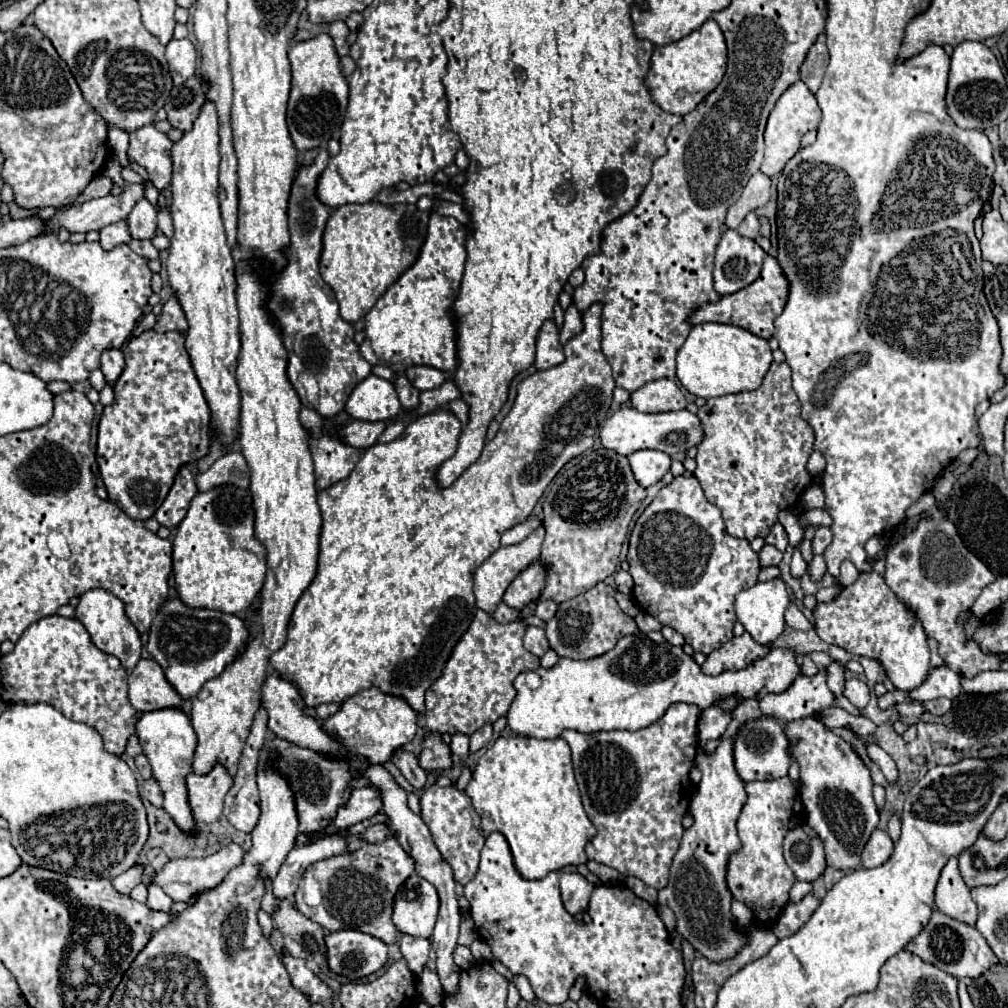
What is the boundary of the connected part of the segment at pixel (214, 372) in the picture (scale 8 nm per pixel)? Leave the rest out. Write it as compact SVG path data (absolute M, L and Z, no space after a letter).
M206 99L194 121L192 131L186 131L172 147L172 205L174 237L166 261L170 285L188 317L186 351L194 373L202 385L206 401L212 409L212 427L220 433L222 443L238 437L240 391L236 385L236 361L240 353L236 277L230 247L226 243L224 225L218 207L218 165L220 165L220 123L216 105Z

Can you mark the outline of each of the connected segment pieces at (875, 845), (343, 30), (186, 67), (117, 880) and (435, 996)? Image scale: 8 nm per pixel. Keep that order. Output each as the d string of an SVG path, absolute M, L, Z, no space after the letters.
M876 829L876 831L870 835L870 839L868 839L868 843L866 843L864 851L862 851L862 865L864 865L866 869L878 867L878 865L882 865L884 861L888 861L888 857L892 855L892 851L894 851L894 843L892 843L892 839L888 837L888 833Z
M334 21L334 23L330 25L330 29L328 29L328 35L334 39L336 53L338 53L340 57L348 55L350 47L346 45L346 37L348 37L348 27L346 27L346 23L344 23L344 21Z
M172 39L166 45L166 59L170 65L170 75L176 87L184 85L196 71L196 51L188 39Z
M136 865L132 869L128 869L126 873L118 875L112 879L112 887L122 893L122 895L128 895L132 891L132 887L136 887L138 883L142 881L142 865Z
M424 969L424 973L418 977L418 993L420 997L430 1005L440 1005L444 999L444 989L440 985L440 979L436 975L436 971Z

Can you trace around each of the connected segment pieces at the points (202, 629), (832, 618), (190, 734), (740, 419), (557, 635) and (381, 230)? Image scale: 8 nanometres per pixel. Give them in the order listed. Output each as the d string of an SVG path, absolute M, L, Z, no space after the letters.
M178 597L162 603L150 627L148 651L164 669L168 683L184 699L194 699L202 685L218 677L226 665L234 663L248 645L248 629L236 615L214 609L190 609Z
M876 571L860 573L858 581L844 587L840 595L830 603L818 603L814 607L814 627L822 641L838 645L852 655L876 659L892 685L902 691L920 687L930 669L930 647L922 623L892 595L884 577Z
M168 707L158 711L148 711L136 721L136 735L140 739L140 745L144 749L144 755L148 757L154 779L164 791L164 809L166 813L176 821L176 825L188 833L194 831L194 819L188 805L188 793L186 793L186 775L192 771L192 757L196 749L196 733L192 729L190 717L180 707Z
M772 363L766 377L764 377L764 383L756 389L756 391L744 391L744 393L738 393L738 395L724 395L724 397L716 397L716 399L708 399L704 407L698 409L698 417L704 425L704 439L702 443L698 445L698 455L696 455L696 471L694 471L694 477L700 481L702 489L704 489L704 495L706 499L716 505L720 511L722 511L722 517L724 517L724 523L726 523L726 531L732 535L732 537L738 537L738 539L756 539L756 537L766 537L770 533L770 529L774 527L774 523L778 523L778 513L780 511L788 511L788 509L794 509L800 501L802 501L802 495L804 491L814 483L814 477L812 473L806 469L806 463L814 451L814 431L812 427L808 427L808 423L802 419L802 407L798 403L798 397L792 389L792 381L790 381L790 367L788 363Z
M598 583L590 591L560 603L558 613L546 623L546 637L550 649L556 651L558 657L594 659L616 647L618 639L622 639L624 635L634 635L638 631L638 625L618 607L614 595L616 589L612 585Z
M378 201L342 205L332 211L322 239L320 273L332 287L344 321L360 321L380 295L416 263L426 239L428 219L430 213L420 211L416 205L382 205Z

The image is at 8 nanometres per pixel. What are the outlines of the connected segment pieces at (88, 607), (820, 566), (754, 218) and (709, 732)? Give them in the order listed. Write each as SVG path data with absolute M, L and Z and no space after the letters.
M90 589L90 591L86 591L80 597L80 603L76 607L76 619L86 627L86 631L90 633L92 643L100 651L118 657L126 669L132 669L140 661L140 651L142 651L140 635L138 635L136 627L132 625L132 621L126 617L124 603L114 593L110 593L106 589Z
M814 555L812 563L810 563L810 575L814 581L818 581L824 573L826 573L826 563L824 563L824 555Z
M750 211L750 213L744 217L744 221L740 223L738 233L740 233L740 235L744 235L744 237L754 239L754 237L758 237L758 231L760 231L760 221L758 221L758 215L756 215L754 211Z
M708 707L698 721L698 741L704 745L708 739L720 739L732 719L732 709Z

